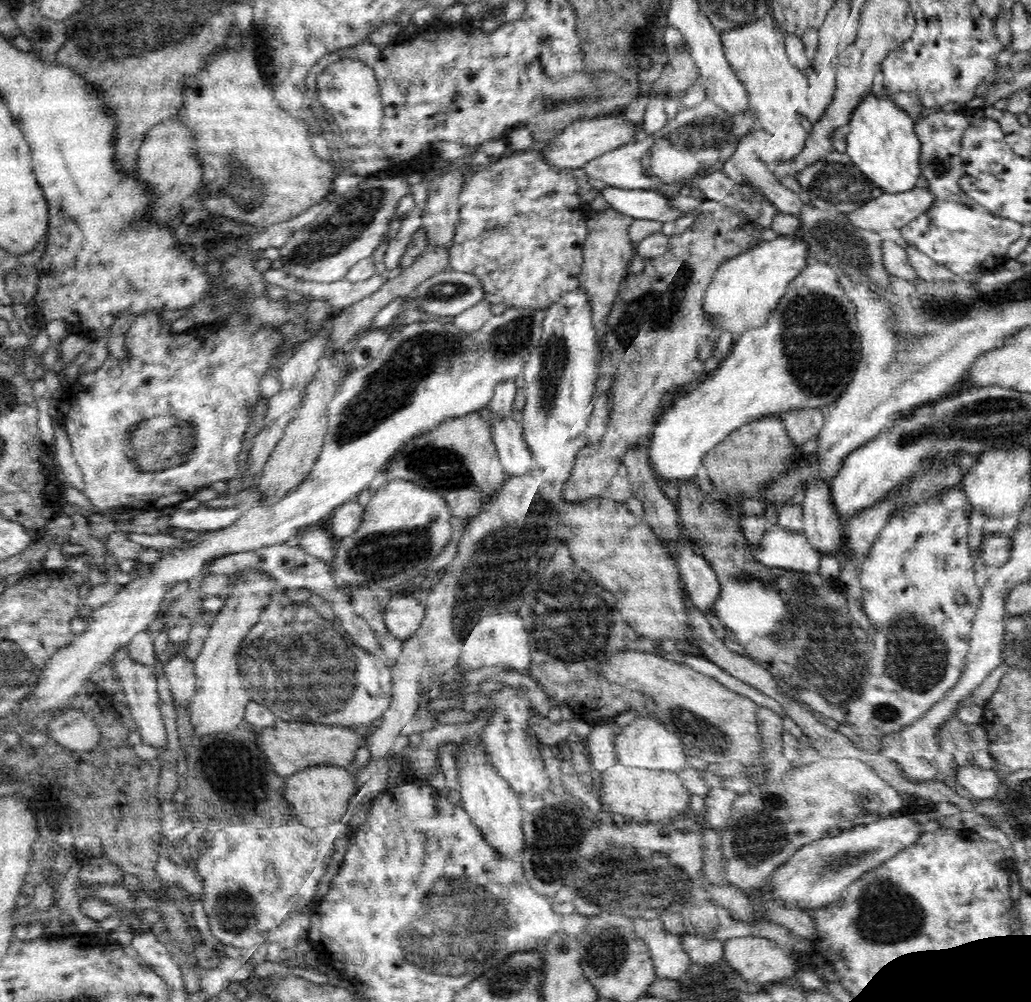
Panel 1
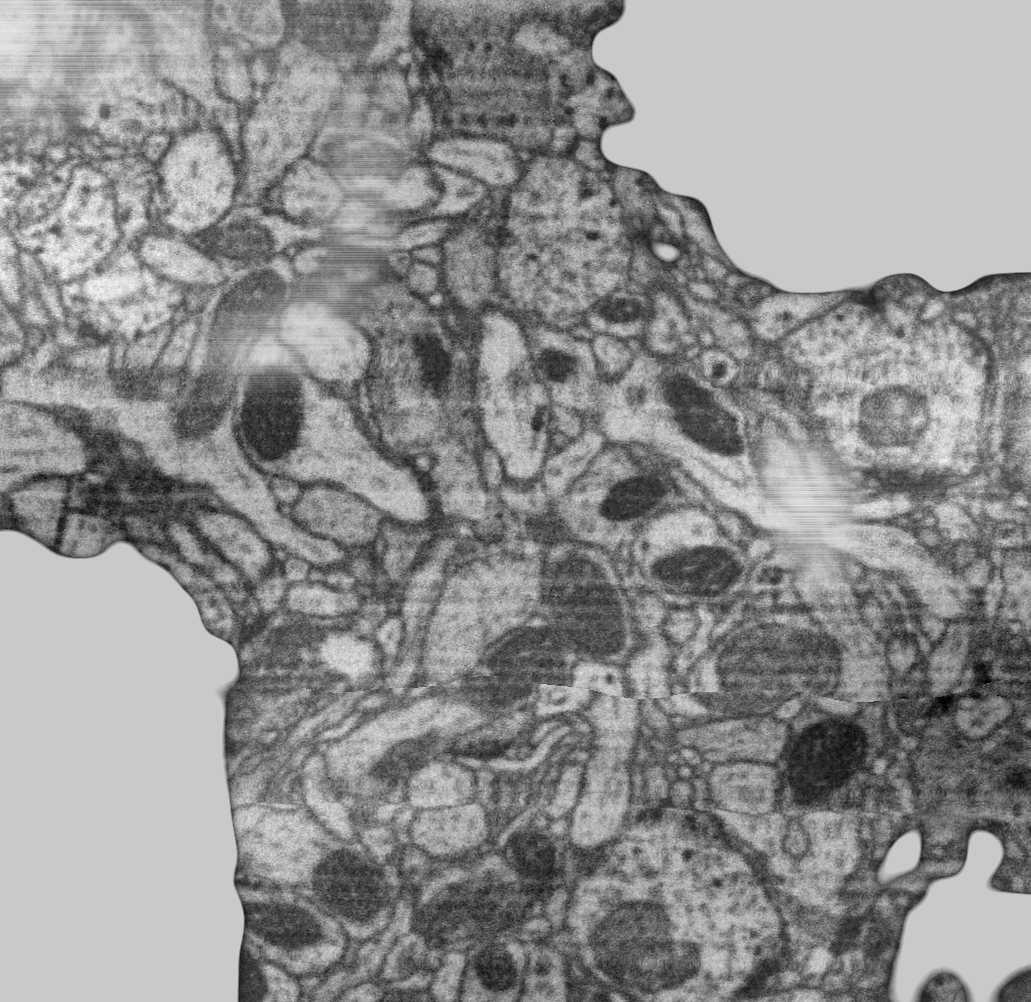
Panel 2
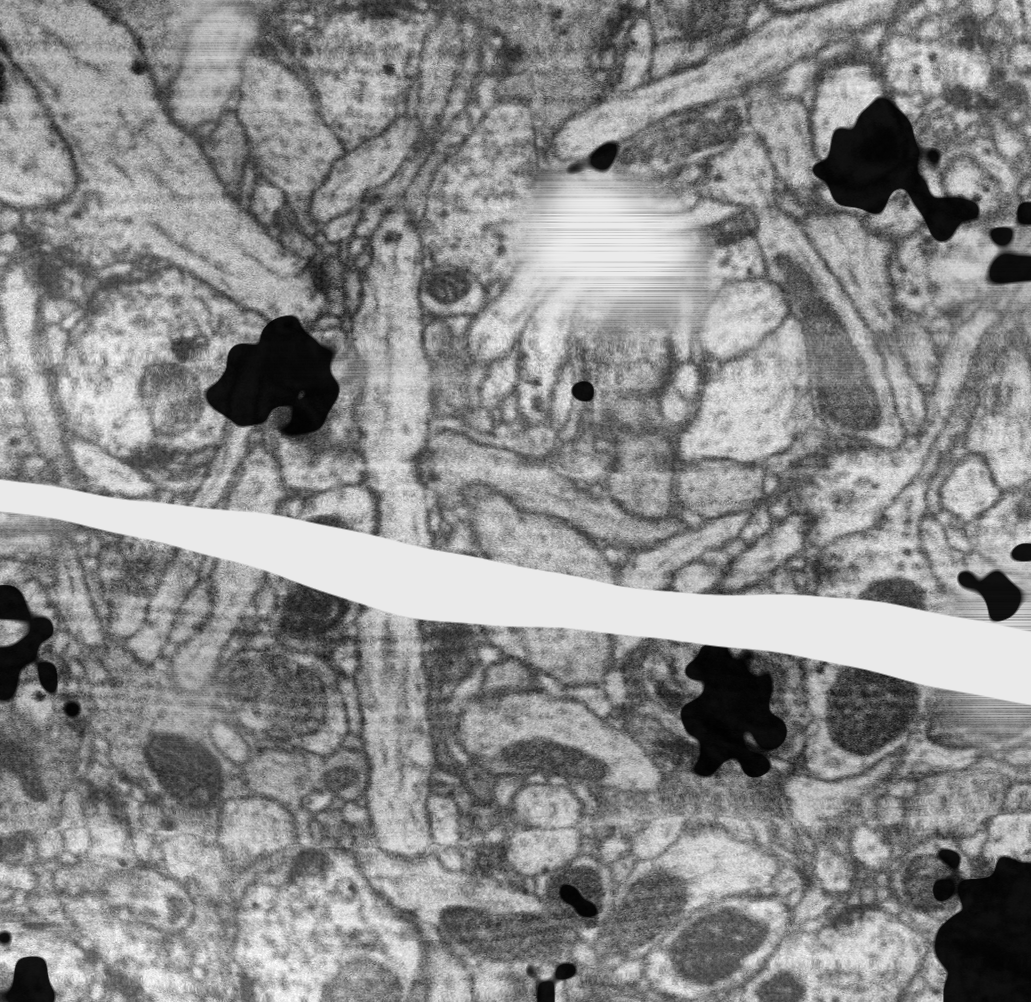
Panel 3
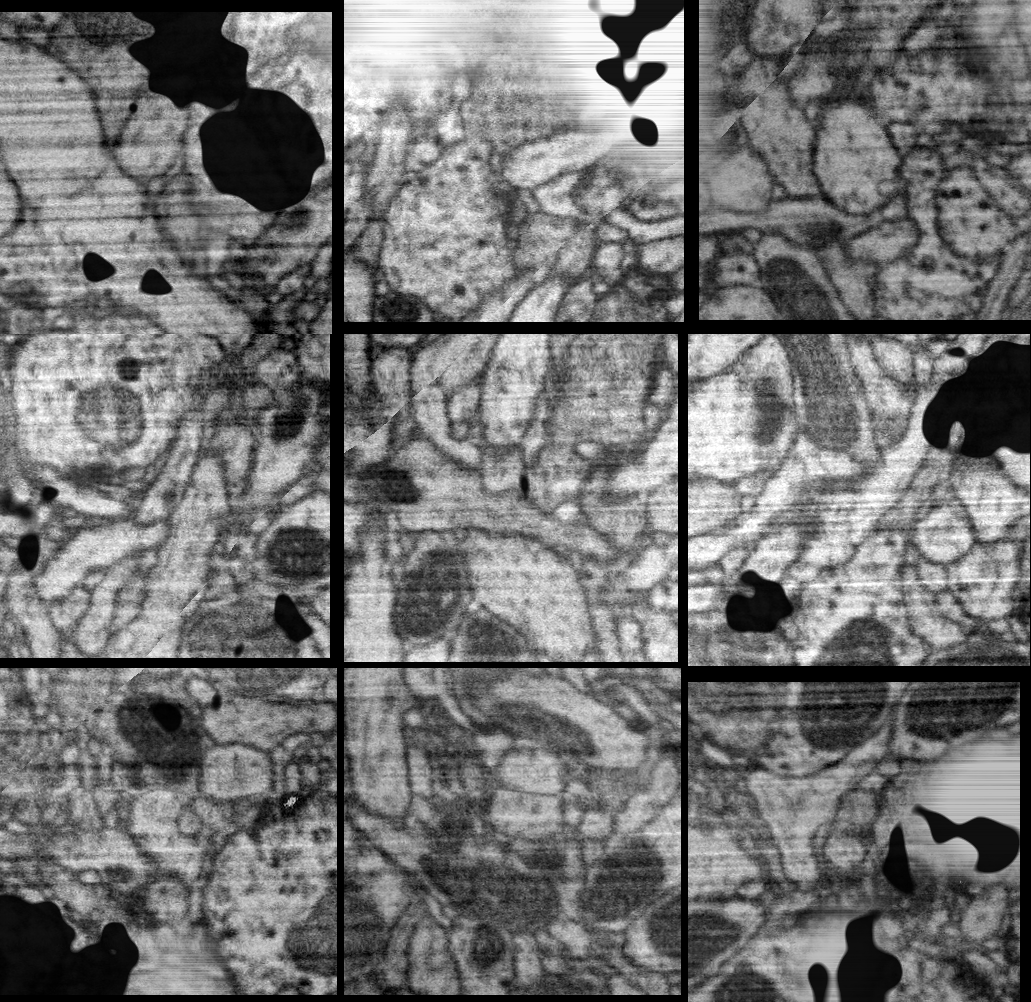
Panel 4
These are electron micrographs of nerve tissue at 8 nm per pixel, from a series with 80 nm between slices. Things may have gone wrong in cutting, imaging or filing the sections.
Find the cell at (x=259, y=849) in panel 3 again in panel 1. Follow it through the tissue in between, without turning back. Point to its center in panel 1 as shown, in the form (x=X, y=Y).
(x=320, y=796)

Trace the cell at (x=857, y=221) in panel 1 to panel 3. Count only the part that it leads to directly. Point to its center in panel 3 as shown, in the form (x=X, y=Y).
(x=904, y=216)

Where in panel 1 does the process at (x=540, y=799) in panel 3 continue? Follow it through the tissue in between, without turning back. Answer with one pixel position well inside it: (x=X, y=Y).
(x=647, y=744)

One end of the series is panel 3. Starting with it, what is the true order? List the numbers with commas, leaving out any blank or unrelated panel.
3, 4, 2, 1

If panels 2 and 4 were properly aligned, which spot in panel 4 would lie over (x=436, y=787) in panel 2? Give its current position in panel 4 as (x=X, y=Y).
(x=547, y=777)

